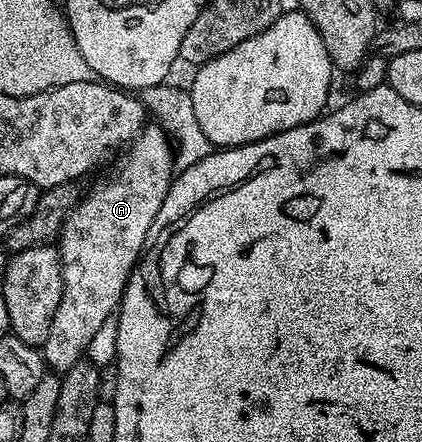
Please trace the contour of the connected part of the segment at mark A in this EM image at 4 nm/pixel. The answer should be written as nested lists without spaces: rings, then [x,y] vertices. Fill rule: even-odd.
[[[154,126],[141,128],[141,133],[120,152],[121,160],[117,168],[106,179],[99,180],[90,191],[86,190],[80,203],[65,219],[59,236],[63,293],[59,309],[55,309],[55,321],[51,321],[51,333],[47,333],[43,348],[45,366],[50,372],[64,373],[71,369],[71,365],[82,362],[95,338],[95,332],[103,326],[103,321],[114,318],[121,306],[121,295],[125,292],[129,275],[145,248],[145,239],[163,205],[163,197],[167,197],[169,187],[173,184],[174,144],[160,126]]]

